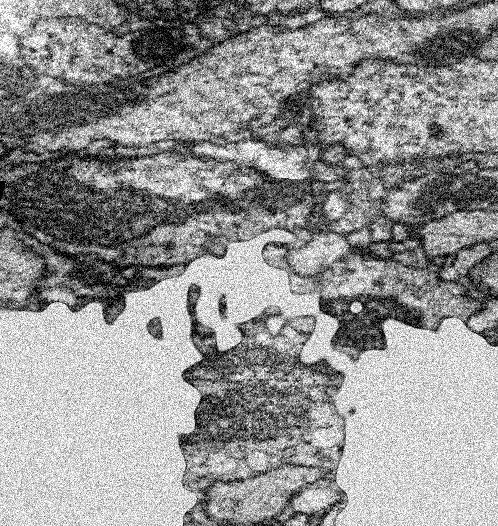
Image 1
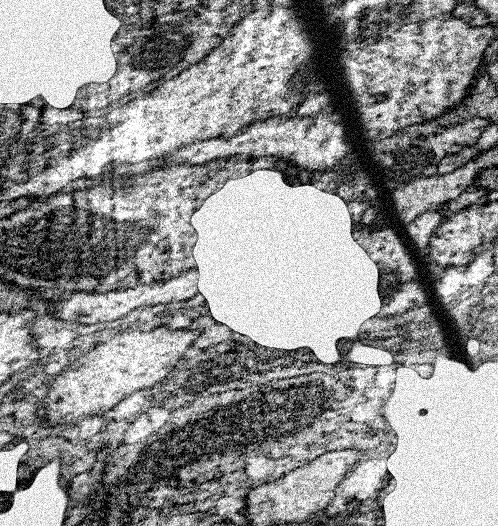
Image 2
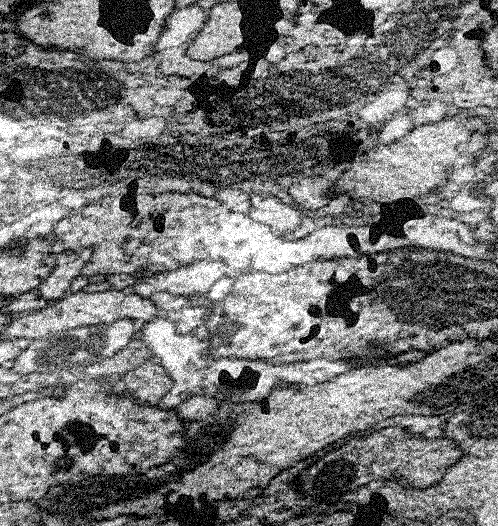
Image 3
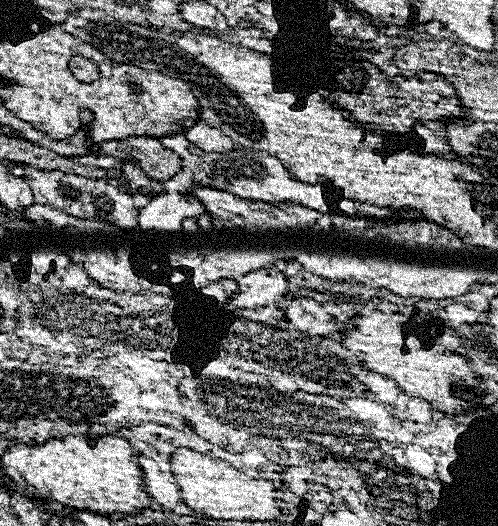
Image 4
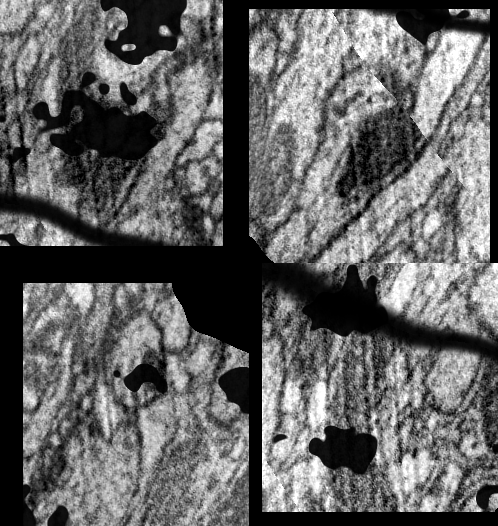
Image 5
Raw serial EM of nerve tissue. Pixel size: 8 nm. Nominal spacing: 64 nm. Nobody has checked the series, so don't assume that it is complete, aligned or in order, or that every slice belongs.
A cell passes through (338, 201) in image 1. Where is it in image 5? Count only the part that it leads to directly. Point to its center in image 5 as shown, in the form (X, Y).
(198, 177)

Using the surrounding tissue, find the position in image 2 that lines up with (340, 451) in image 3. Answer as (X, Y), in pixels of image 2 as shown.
(158, 76)

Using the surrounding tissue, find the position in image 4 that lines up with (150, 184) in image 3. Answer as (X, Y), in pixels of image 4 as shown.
(141, 299)

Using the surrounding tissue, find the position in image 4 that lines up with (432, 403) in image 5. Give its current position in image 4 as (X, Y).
(285, 501)

